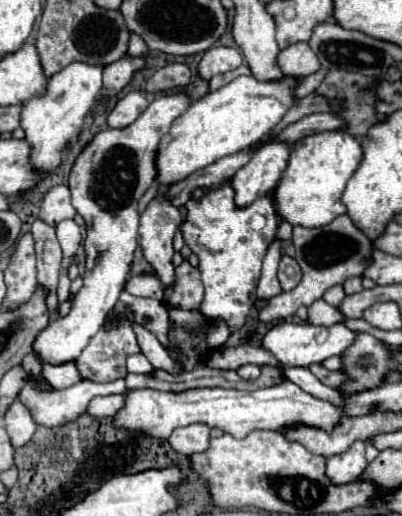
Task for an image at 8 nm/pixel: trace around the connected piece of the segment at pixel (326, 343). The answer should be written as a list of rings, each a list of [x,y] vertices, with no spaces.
[[[278,322],[278,324],[274,324],[274,326],[262,336],[262,346],[264,346],[268,352],[272,352],[272,354],[274,354],[282,364],[286,364],[286,366],[310,366],[310,364],[314,364],[314,362],[324,362],[324,360],[330,358],[330,356],[342,354],[342,352],[352,344],[354,336],[356,336],[356,332],[348,330],[344,324],[334,324],[334,326],[326,328],[326,326],[314,326],[314,324]]]

